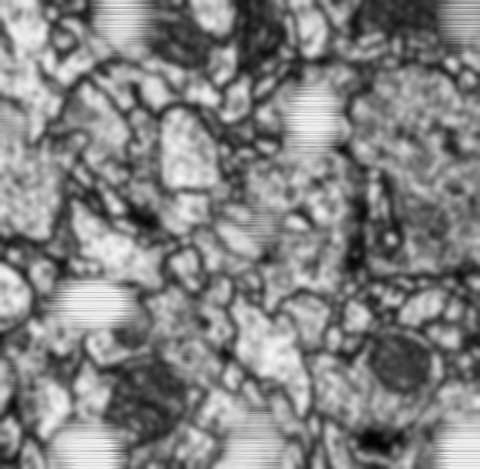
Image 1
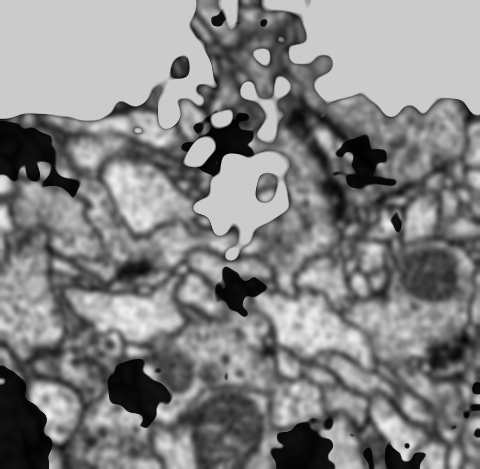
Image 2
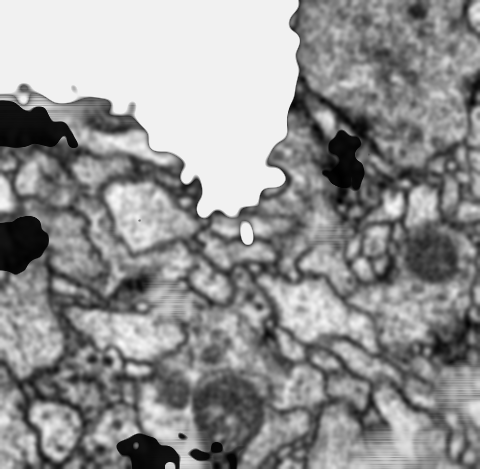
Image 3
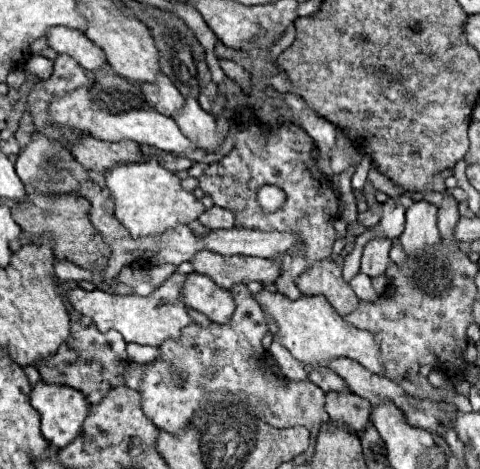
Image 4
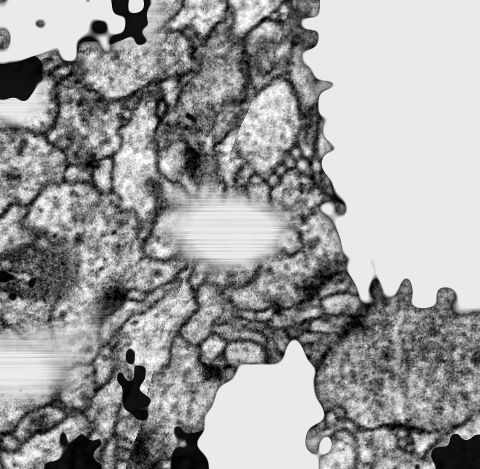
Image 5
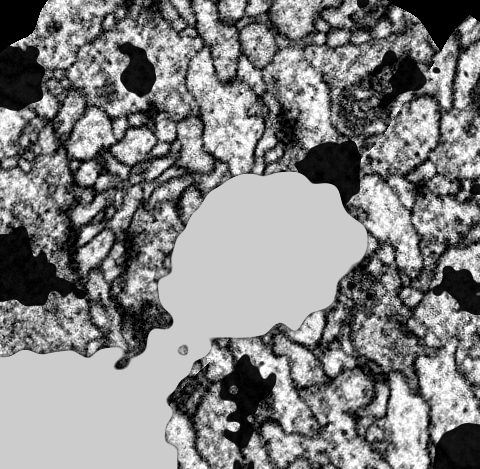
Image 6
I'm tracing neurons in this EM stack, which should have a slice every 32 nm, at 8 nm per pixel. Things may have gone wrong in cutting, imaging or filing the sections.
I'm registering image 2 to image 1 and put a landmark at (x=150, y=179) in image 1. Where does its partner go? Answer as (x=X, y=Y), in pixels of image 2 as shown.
(x=120, y=233)

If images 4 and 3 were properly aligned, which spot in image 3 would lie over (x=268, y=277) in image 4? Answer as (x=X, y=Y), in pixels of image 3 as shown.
(x=270, y=260)

